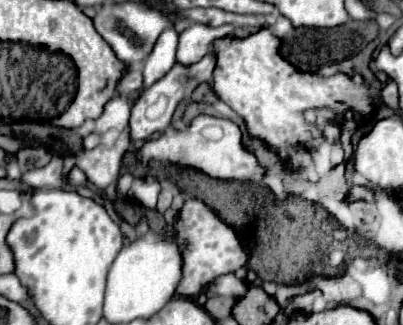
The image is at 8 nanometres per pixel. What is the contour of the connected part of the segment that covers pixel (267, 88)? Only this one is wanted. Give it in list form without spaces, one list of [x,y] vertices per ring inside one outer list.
[[[262,28],[246,38],[222,38],[214,42],[214,52],[218,58],[214,70],[214,92],[246,120],[252,136],[266,140],[274,152],[286,158],[288,148],[296,144],[306,144],[314,150],[314,146],[320,146],[322,142],[312,138],[314,126],[304,120],[306,108],[330,106],[340,118],[346,110],[354,110],[356,120],[370,118],[374,106],[362,82],[354,82],[346,74],[324,78],[320,74],[298,72],[278,54],[278,46],[280,40],[270,32],[270,28]]]

